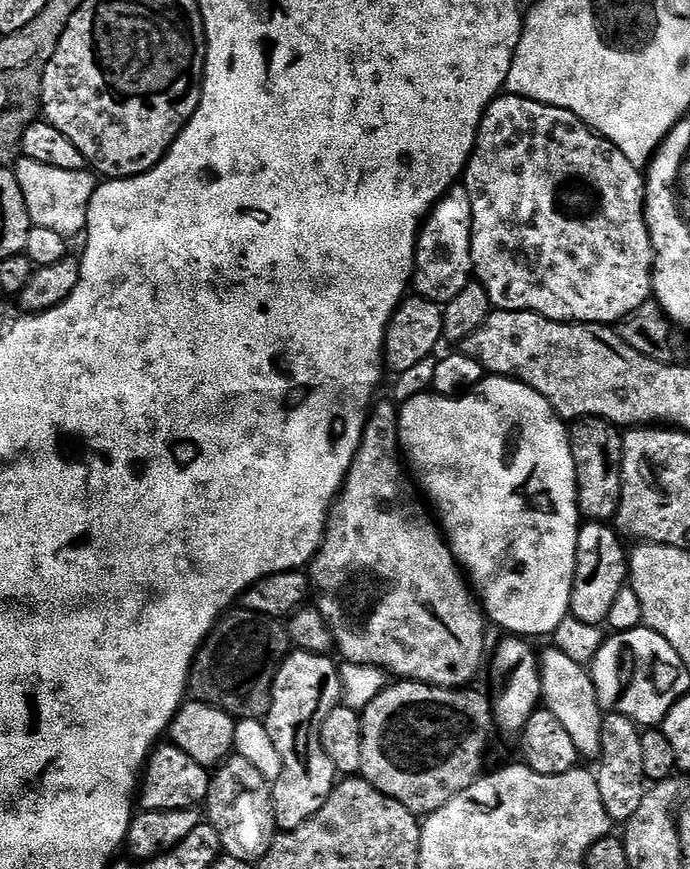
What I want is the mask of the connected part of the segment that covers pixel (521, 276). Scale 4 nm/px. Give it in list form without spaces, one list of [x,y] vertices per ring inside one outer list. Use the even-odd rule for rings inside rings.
[[[501,94],[493,100],[492,104],[486,111],[480,123],[480,129],[476,135],[476,145],[472,151],[472,157],[468,160],[468,166],[464,169],[462,184],[468,187],[466,191],[467,199],[472,205],[472,270],[475,279],[486,290],[486,294],[490,298],[493,309],[501,312],[537,312],[551,320],[557,320],[563,324],[606,324],[615,326],[621,320],[625,320],[630,313],[638,310],[638,306],[642,306],[647,300],[653,299],[652,291],[652,270],[656,267],[656,251],[652,249],[652,239],[650,238],[650,230],[648,223],[644,217],[644,182],[646,176],[641,169],[634,166],[634,162],[630,162],[630,158],[626,158],[626,154],[622,154],[622,150],[618,150],[618,146],[614,146],[605,136],[598,135],[593,132],[578,119],[574,114],[570,114],[570,110],[562,110],[555,108],[549,104],[539,104],[533,100],[528,100],[524,96],[513,96],[511,94]]]

